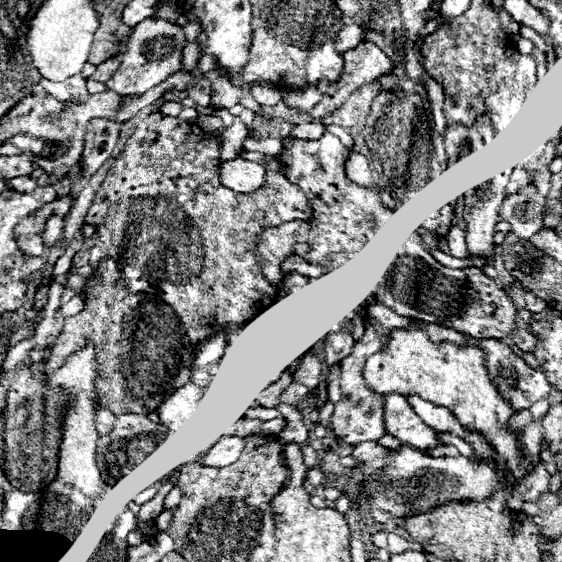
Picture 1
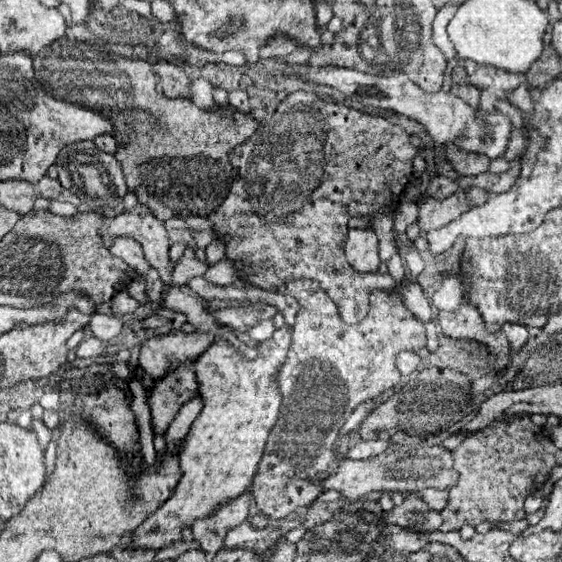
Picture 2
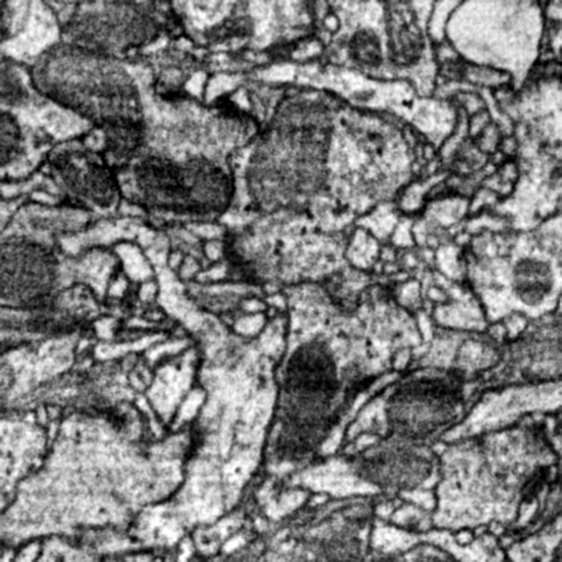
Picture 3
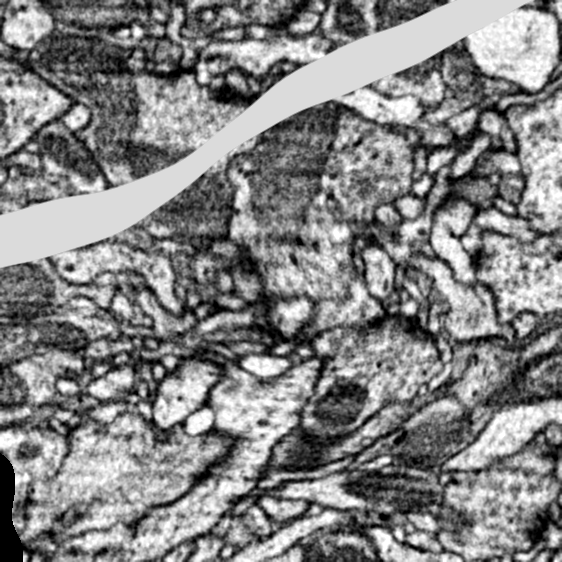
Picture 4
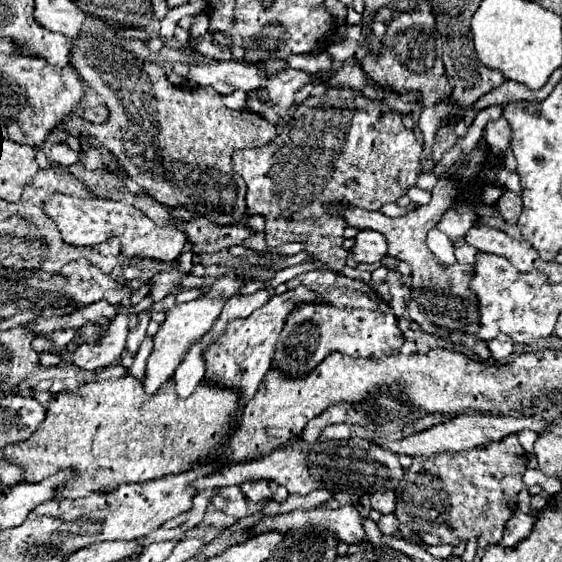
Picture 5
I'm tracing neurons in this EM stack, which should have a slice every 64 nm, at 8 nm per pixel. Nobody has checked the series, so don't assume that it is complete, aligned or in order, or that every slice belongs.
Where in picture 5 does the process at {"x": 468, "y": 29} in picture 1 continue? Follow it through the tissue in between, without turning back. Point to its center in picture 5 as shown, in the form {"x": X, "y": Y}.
{"x": 449, "y": 499}

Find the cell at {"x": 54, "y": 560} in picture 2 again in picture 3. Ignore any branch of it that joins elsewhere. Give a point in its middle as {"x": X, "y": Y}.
{"x": 28, "y": 554}

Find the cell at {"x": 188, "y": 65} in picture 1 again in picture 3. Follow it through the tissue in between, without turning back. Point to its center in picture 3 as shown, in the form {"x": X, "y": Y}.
{"x": 459, "y": 151}

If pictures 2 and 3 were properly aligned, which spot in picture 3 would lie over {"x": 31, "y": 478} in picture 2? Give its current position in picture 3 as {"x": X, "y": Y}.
{"x": 25, "y": 469}

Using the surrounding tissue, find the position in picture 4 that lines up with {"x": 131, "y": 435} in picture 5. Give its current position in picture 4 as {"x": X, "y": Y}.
{"x": 152, "y": 461}

